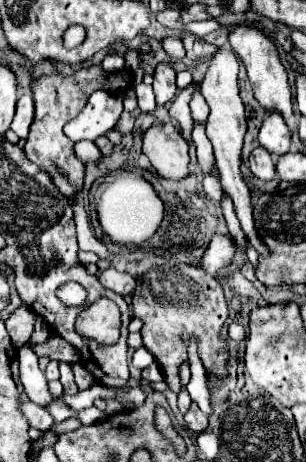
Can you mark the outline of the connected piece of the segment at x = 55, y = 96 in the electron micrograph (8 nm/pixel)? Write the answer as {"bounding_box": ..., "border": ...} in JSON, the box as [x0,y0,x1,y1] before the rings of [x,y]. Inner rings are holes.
{"bounding_box":[24,65,112,201],"border":[[[90,65],[86,69],[80,69],[74,75],[46,75],[46,77],[38,77],[32,79],[32,95],[34,95],[34,123],[30,127],[30,137],[26,141],[24,153],[26,157],[40,165],[44,171],[48,171],[54,177],[56,187],[60,189],[60,193],[64,193],[70,201],[78,195],[78,191],[82,189],[82,179],[84,179],[84,163],[74,155],[74,143],[64,137],[62,127],[74,119],[86,105],[88,97],[92,95],[92,91],[112,91],[110,87],[110,75],[104,73],[104,69],[100,69],[100,65]],[[56,165],[60,165],[64,169],[66,175],[60,175],[56,171]]]}

